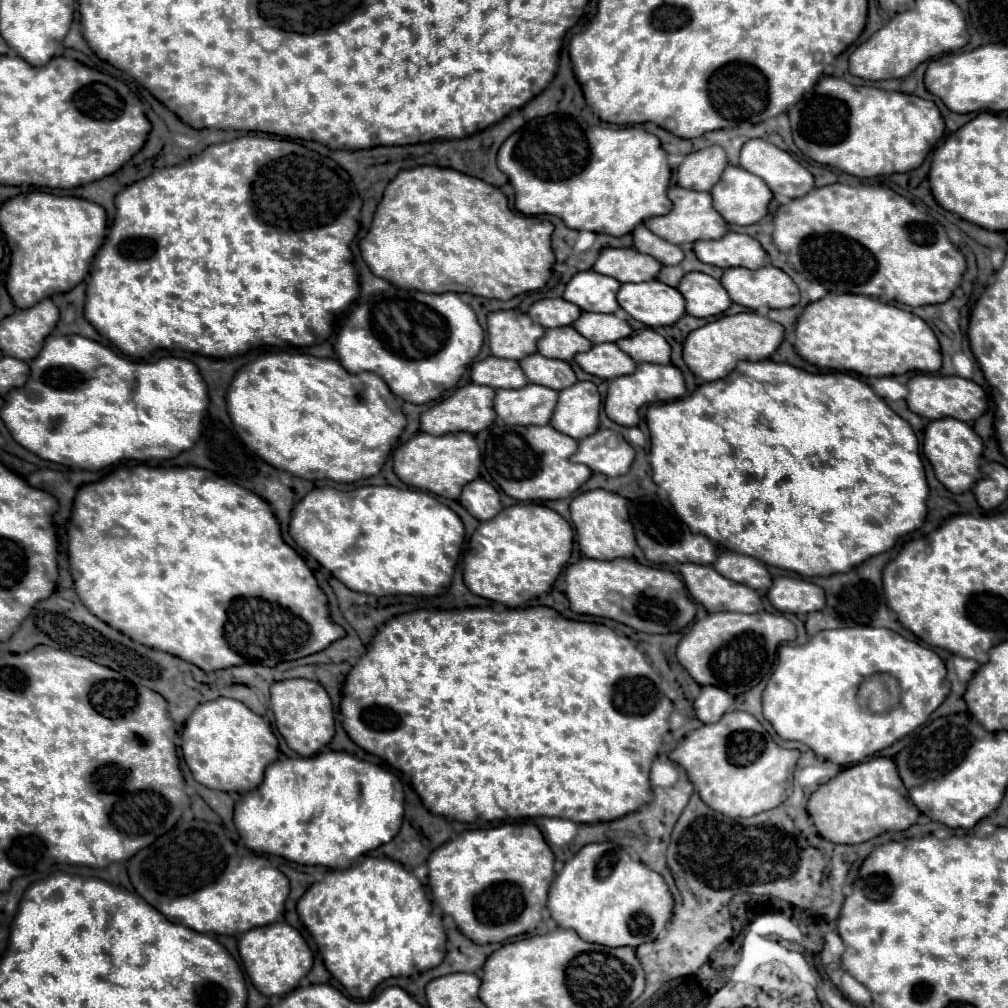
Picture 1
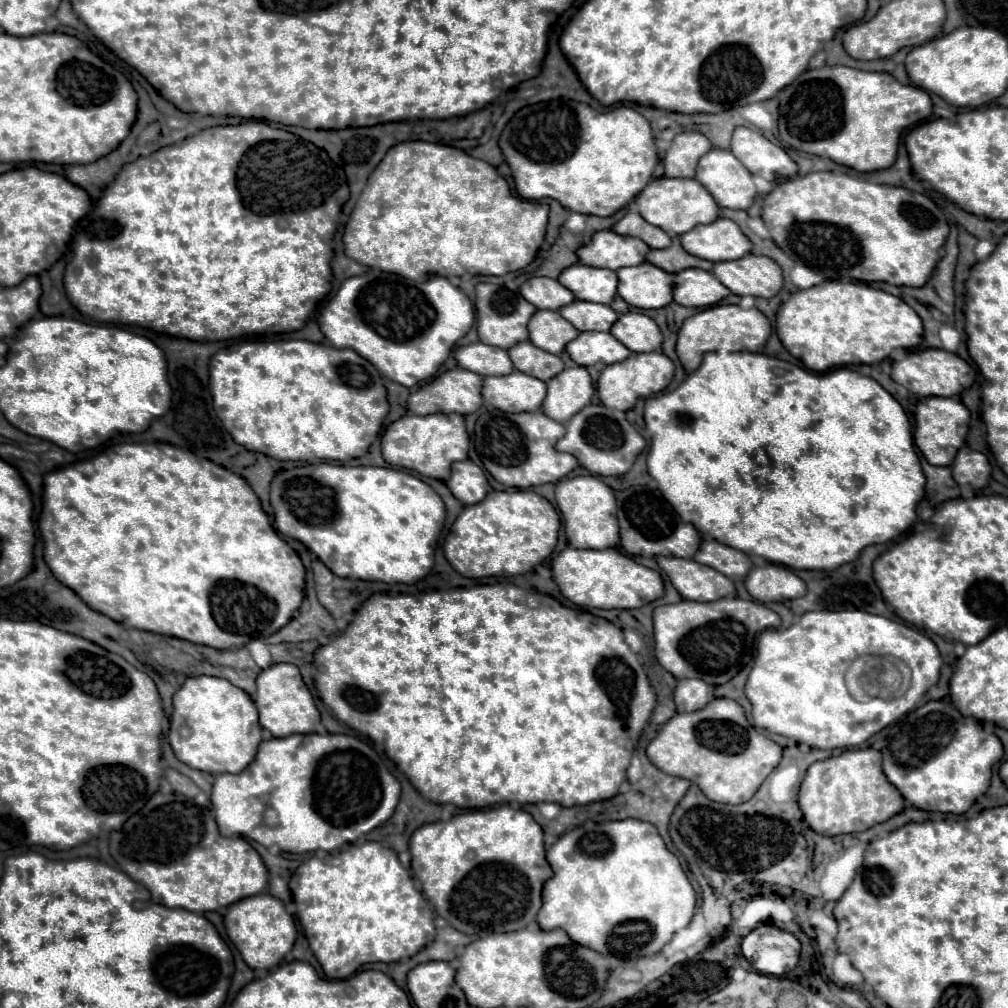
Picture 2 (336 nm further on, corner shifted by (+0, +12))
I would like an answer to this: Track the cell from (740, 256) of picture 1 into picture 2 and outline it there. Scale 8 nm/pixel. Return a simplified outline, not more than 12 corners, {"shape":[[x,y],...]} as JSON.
{"shape":[[730,219],[698,225],[682,247],[708,261],[740,259],[750,239]]}

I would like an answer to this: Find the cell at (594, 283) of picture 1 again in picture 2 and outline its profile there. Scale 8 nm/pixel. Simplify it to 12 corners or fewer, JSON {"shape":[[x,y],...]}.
{"shape":[[576,263],[558,281],[576,299],[612,303],[614,271]]}

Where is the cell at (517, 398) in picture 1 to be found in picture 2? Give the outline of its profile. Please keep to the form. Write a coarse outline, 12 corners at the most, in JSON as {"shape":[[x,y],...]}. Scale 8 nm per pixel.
{"shape":[[522,371],[484,377],[484,403],[504,413],[538,411],[546,383]]}

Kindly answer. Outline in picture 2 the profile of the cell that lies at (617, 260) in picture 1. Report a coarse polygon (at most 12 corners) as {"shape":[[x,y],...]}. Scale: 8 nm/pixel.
{"shape":[[598,231],[578,249],[580,263],[620,269],[646,261],[636,237]]}

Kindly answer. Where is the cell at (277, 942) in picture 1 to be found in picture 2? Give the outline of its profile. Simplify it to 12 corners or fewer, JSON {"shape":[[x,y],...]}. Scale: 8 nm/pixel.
{"shape":[[268,893],[228,907],[230,941],[252,969],[276,967],[294,919]]}

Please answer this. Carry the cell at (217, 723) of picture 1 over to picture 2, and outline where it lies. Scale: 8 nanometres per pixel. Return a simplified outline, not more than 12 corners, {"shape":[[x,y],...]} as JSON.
{"shape":[[188,677],[168,741],[192,769],[244,771],[262,743],[248,693]]}

